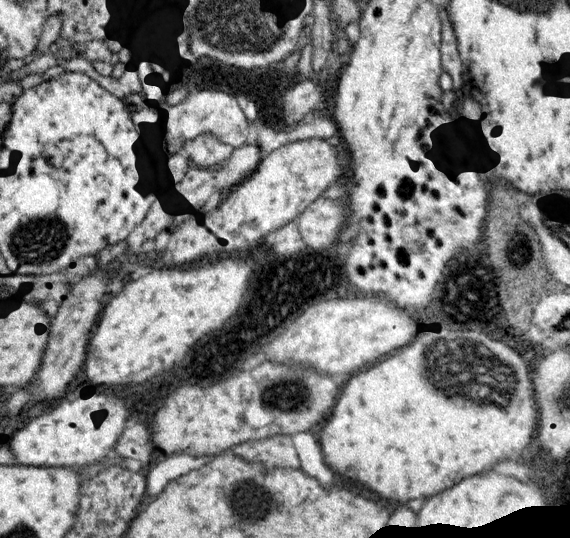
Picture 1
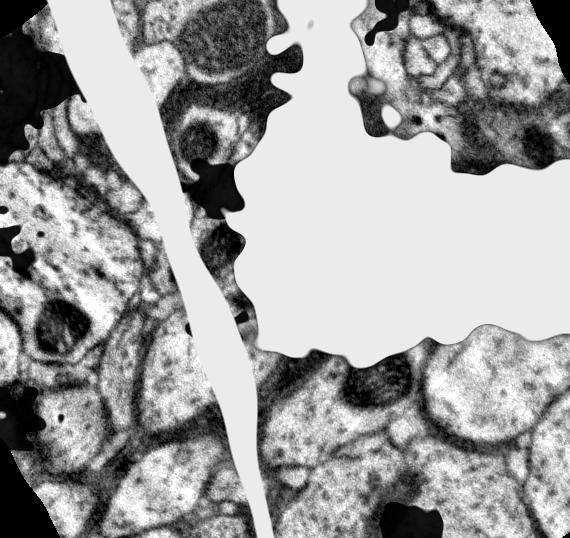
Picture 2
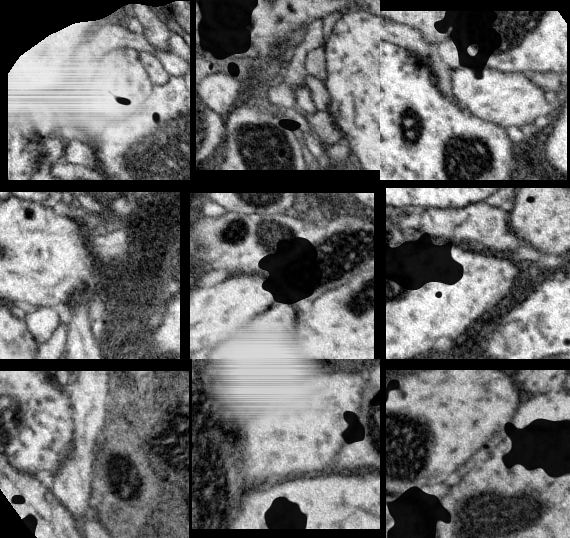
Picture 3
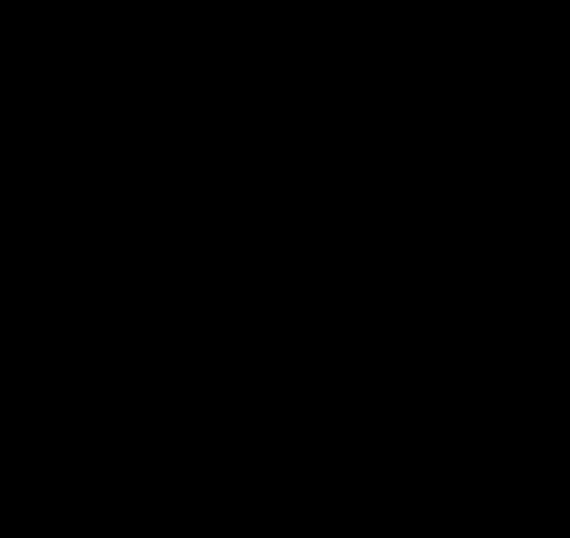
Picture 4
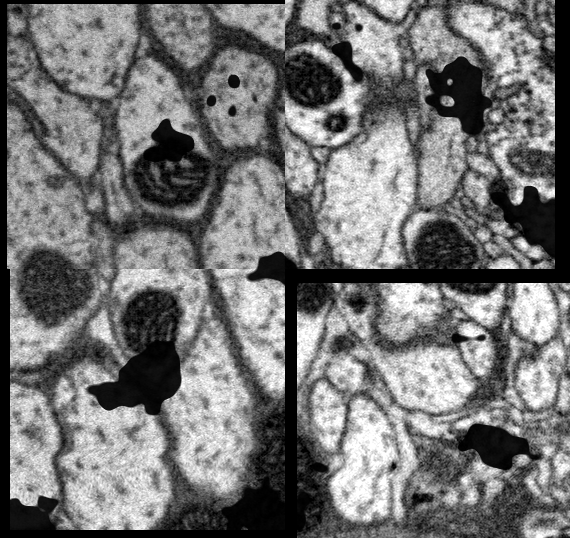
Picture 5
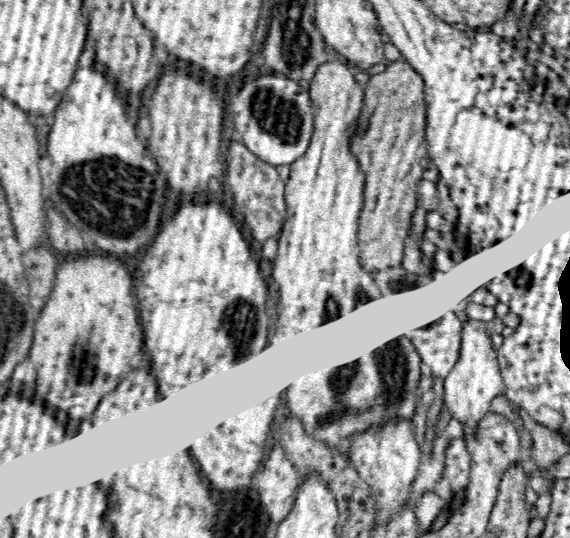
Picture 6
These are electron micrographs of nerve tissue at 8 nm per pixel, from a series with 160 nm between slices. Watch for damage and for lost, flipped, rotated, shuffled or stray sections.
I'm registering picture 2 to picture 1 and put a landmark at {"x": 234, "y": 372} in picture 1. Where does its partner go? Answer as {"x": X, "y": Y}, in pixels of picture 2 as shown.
{"x": 309, "y": 383}

